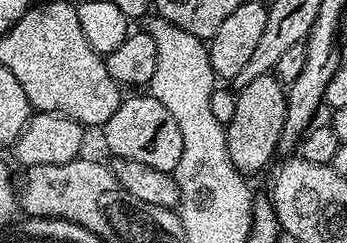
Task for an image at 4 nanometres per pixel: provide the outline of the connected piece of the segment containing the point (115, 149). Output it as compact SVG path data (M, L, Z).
M152 95L145 97L126 96L121 106L111 115L111 119L103 127L105 145L113 152L114 158L135 159L139 163L147 163L147 167L159 167L159 171L173 173L179 163L179 155L183 155L183 135L179 135L179 123Z

